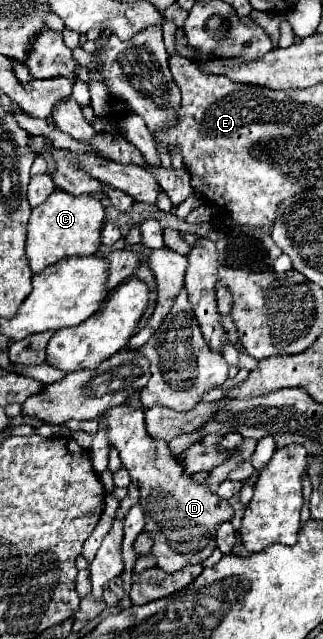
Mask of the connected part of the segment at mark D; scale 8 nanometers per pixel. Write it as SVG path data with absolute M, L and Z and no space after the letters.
M130 404L114 406L106 410L102 416L106 422L106 432L108 432L108 444L120 452L124 468L130 472L132 482L140 486L140 506L146 514L146 532L154 538L154 550L152 554L158 558L158 568L166 572L180 570L188 564L200 564L204 562L216 548L216 532L222 522L228 522L234 518L234 510L228 504L228 500L222 500L218 494L210 492L206 482L196 482L192 480L178 462L174 462L174 456L168 448L166 442L158 442L146 434L144 426L144 410L142 408L132 408Z

